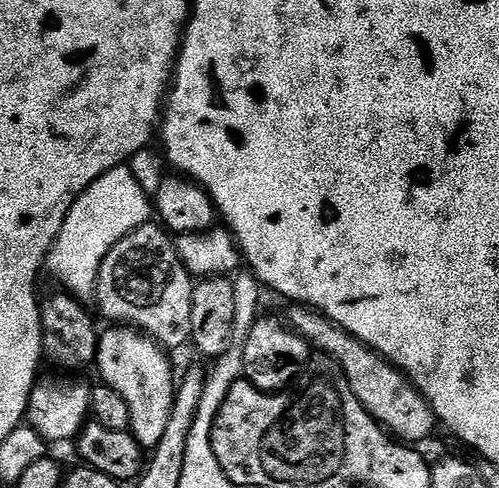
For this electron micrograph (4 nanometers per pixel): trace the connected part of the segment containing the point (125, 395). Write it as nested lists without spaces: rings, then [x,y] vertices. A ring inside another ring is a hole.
[[[112,326],[108,333],[103,333],[103,343],[99,345],[95,367],[100,368],[99,379],[103,383],[108,384],[114,390],[118,390],[118,394],[122,394],[122,399],[126,401],[126,406],[130,406],[130,431],[134,439],[140,443],[140,447],[145,450],[151,450],[158,446],[158,442],[162,442],[162,434],[166,434],[166,426],[170,423],[170,414],[174,406],[174,398],[176,397],[176,384],[174,376],[172,380],[172,364],[168,361],[169,353],[161,348],[155,340],[149,336],[141,334],[139,331],[133,330],[128,326]],[[116,356],[124,363],[124,372],[116,372]]]

